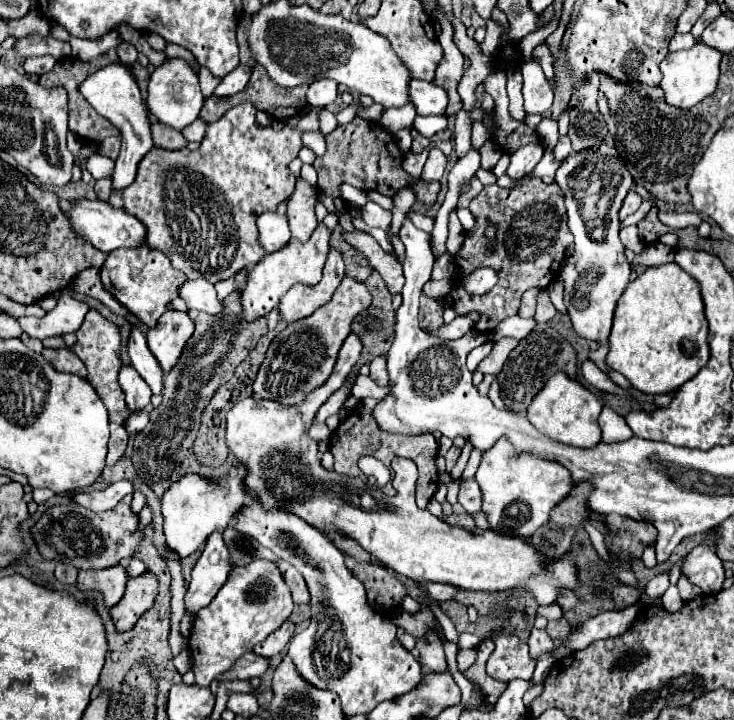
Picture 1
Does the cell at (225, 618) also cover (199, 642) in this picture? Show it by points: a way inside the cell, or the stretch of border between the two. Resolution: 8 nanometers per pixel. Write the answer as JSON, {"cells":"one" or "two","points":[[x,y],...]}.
{"cells":"one","points":[[216,616]]}

